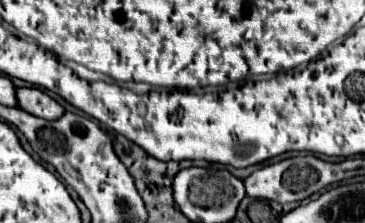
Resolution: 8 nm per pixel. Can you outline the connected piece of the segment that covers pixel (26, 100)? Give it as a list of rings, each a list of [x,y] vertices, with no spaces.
[[[26,87],[26,89],[18,89],[16,95],[18,95],[18,107],[22,107],[24,111],[28,111],[36,117],[54,121],[54,119],[60,119],[64,115],[62,105],[58,105],[52,97],[48,97],[40,89]]]

